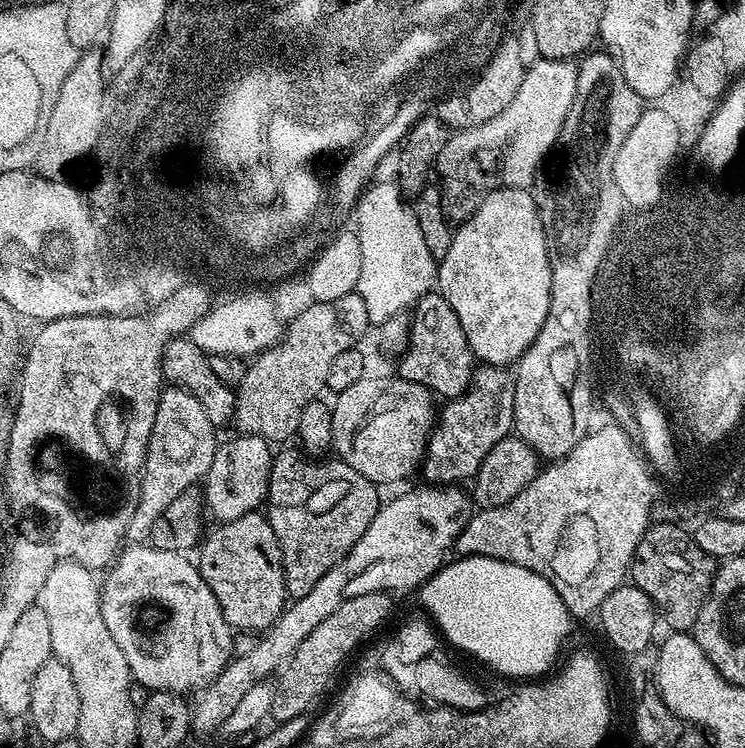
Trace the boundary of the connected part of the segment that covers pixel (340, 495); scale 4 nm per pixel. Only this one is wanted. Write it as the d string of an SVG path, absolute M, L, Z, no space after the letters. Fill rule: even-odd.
M279 452L275 453L272 469L268 475L268 495L266 497L266 519L275 530L280 542L280 554L284 562L284 587L289 597L305 596L310 594L310 590L314 590L314 586L318 586L318 580L324 574L330 571L339 560L343 560L348 552L358 542L358 538L362 538L362 534L370 526L370 522L374 518L374 514L380 509L382 497L379 496L377 485L373 484L362 474L358 474L358 470L354 470L343 462L335 462L336 464L300 464L300 456L296 452Z

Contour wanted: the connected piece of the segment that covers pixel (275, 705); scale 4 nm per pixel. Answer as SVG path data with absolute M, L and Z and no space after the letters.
M382 591L363 592L360 596L348 596L338 606L338 610L334 610L334 614L330 614L330 618L326 618L326 622L314 626L312 633L296 647L296 651L291 653L290 659L283 665L285 668L284 673L280 676L280 689L274 692L270 709L271 715L277 716L277 721L290 720L308 712L307 708L319 698L320 691L327 686L328 679L336 672L336 667L387 618L388 611L392 608L392 598L389 593Z

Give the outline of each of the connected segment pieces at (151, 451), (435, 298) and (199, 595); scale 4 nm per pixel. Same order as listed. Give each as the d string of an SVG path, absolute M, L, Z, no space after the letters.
M165 387L160 394L160 405L154 418L152 433L148 439L148 450L144 453L144 466L140 474L138 497L140 501L132 512L130 528L143 538L150 537L152 525L156 523L170 502L186 489L199 485L214 462L218 450L217 433L209 422L202 406L187 388Z
M427 294L418 301L416 318L410 324L407 347L399 357L399 375L403 379L431 388L437 397L455 398L468 391L474 379L474 357L472 347L458 322L458 314L439 294Z
M148 546L132 548L122 556L111 565L112 573L102 584L100 606L107 629L125 655L131 679L136 684L145 684L148 690L173 694L188 692L196 687L199 689L215 680L228 661L233 659L234 629L226 622L199 567L193 561L191 564L181 553L160 552Z

